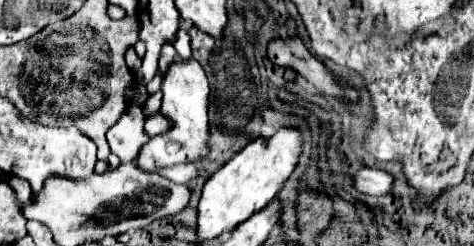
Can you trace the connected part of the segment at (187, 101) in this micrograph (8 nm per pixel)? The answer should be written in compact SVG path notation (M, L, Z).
M176 59L168 73L162 79L162 113L170 119L170 129L162 135L152 137L150 143L138 155L138 165L146 171L158 171L168 165L178 163L194 163L204 159L208 153L210 139L210 121L208 121L208 105L210 105L210 83L202 69L202 65L194 59L182 61Z

